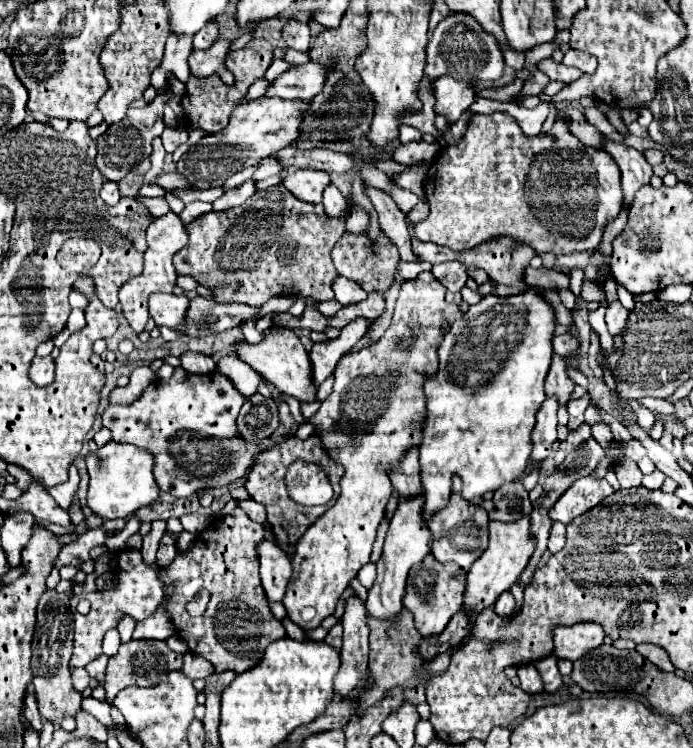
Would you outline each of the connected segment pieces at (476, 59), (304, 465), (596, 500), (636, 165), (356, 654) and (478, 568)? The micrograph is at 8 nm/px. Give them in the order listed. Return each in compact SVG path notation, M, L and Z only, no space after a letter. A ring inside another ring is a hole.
M452 14L452 16L444 18L436 26L436 30L432 32L426 54L428 54L426 76L430 80L436 80L438 76L432 76L432 74L438 72L440 76L450 74L450 76L456 76L462 82L480 84L480 82L498 80L502 76L502 68L504 68L504 56L502 56L496 40L494 40L494 36L486 34L480 28L480 24L466 14Z
M294 460L288 466L286 488L298 504L326 504L332 498L332 486L324 470L306 460Z
M592 476L580 478L560 496L556 506L550 510L550 518L552 522L562 522L568 526L576 516L592 510L612 492L614 490L606 480L594 480Z
M602 136L602 150L606 150L616 160L616 164L620 166L624 200L628 204L632 204L638 188L642 188L650 182L652 166L646 162L642 152L626 146L624 142L614 142L608 136Z
M348 598L342 616L344 644L340 652L340 670L334 680L334 694L346 698L362 680L368 668L368 626L366 608L360 598Z
M520 518L512 524L490 522L490 544L484 554L472 564L466 574L466 592L464 592L464 610L468 614L480 614L484 608L494 606L498 596L512 588L512 584L520 578L522 570L526 568L532 552L534 540L530 536L530 518Z

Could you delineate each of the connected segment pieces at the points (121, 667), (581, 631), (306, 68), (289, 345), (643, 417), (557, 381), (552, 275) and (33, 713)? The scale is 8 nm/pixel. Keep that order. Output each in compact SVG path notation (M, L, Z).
M130 640L130 642L120 646L120 650L114 658L108 660L106 680L104 680L104 688L108 692L108 702L112 702L116 698L116 694L120 690L124 690L126 686L158 684L172 670L180 670L180 668L182 668L182 654L170 650L166 646L166 642L160 642L160 640Z
M580 622L574 626L556 626L554 632L554 656L566 660L578 660L588 650L598 648L604 642L604 630L596 622Z
M308 62L302 66L296 66L282 74L274 84L268 88L266 96L280 96L284 100L312 100L316 94L322 92L324 82L330 72L330 64L320 62Z
M272 326L264 332L264 340L258 344L250 344L250 342L242 340L236 348L236 354L246 364L252 364L252 368L256 372L260 372L264 378L268 378L268 382L272 382L280 392L290 394L290 396L298 398L300 402L304 402L304 400L314 402L316 386L312 384L312 364L310 364L308 352L300 344L294 330L284 328L284 326Z
M634 399L628 400L628 404L631 406L632 410L636 413L637 422L640 425L640 427L645 432L649 433L656 420L652 412L649 409L641 406Z
M556 354L546 378L546 396L558 396L558 404L566 406L572 392L574 392L574 382L566 376L566 364Z
M528 266L524 270L524 282L528 286L538 286L538 288L554 288L554 290L560 290L560 288L568 288L568 282L570 278L558 270L552 270L552 268L532 268Z
M32 694L26 696L26 702L24 702L24 720L36 730L36 732L42 732L42 722L40 722L40 712L38 712L38 706L36 706L36 698Z

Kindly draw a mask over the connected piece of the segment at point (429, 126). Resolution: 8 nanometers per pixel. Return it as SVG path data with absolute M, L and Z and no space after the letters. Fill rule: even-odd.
M424 106L420 112L412 112L412 116L404 116L404 124L438 136L440 132L434 128L434 116L436 116L434 108L432 106Z

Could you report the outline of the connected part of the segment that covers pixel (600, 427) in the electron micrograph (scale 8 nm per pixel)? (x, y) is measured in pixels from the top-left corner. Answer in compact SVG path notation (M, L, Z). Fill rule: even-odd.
M596 422L592 426L592 438L602 446L602 448L608 448L610 442L614 442L614 436L610 432L610 424L608 422Z

